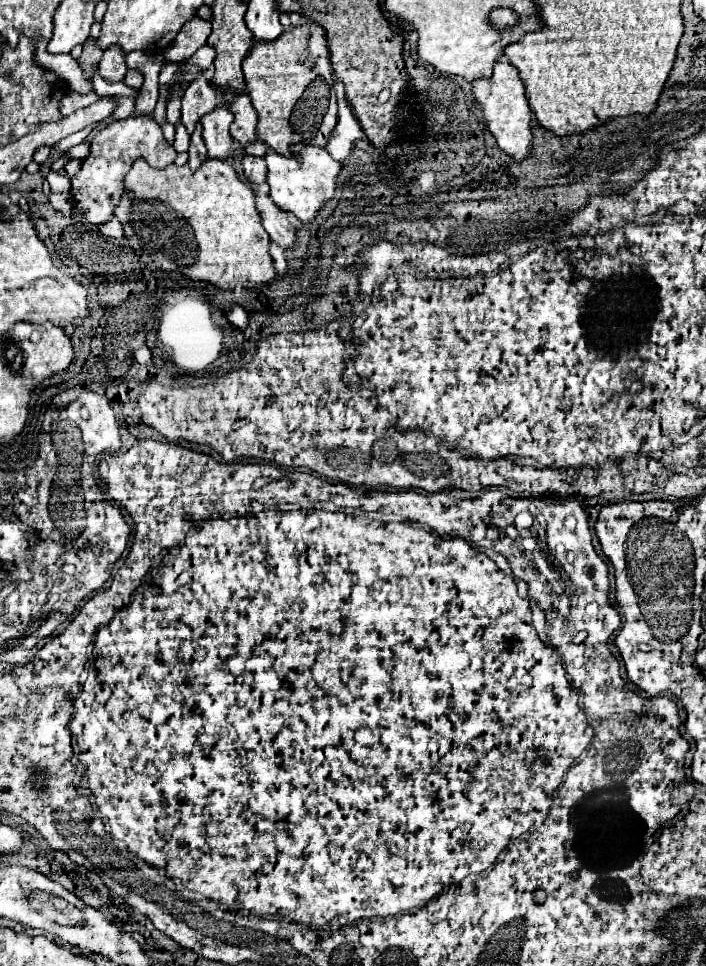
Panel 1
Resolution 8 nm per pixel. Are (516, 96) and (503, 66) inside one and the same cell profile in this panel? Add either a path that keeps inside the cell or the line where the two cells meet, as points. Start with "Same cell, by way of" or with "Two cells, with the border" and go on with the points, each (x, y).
Same cell, by way of (500, 84)

